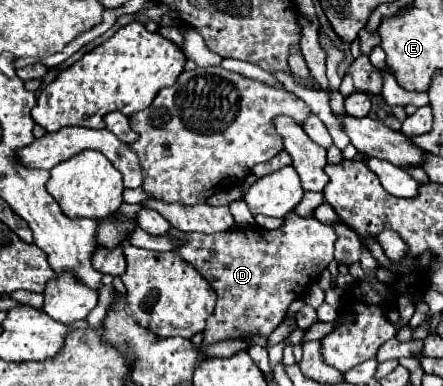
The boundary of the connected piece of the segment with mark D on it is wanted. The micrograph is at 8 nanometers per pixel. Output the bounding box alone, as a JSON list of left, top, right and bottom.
[171,211,337,345]

